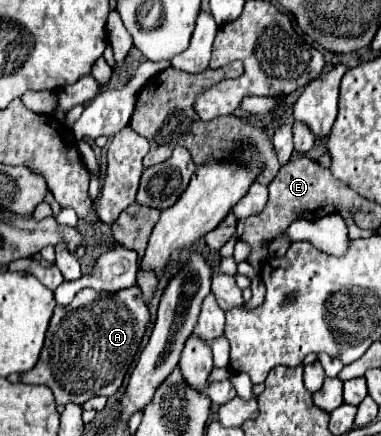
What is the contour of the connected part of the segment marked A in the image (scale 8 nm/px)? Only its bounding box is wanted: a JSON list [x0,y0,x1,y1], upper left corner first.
[20,285,150,407]

